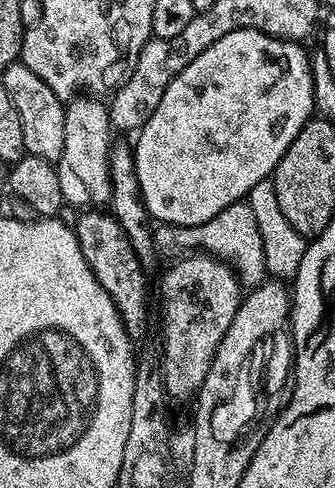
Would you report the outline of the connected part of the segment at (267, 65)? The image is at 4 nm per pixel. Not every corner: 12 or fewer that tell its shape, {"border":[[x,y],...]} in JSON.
{"border":[[202,50],[134,143],[153,221],[198,226],[314,116],[309,53]]}

